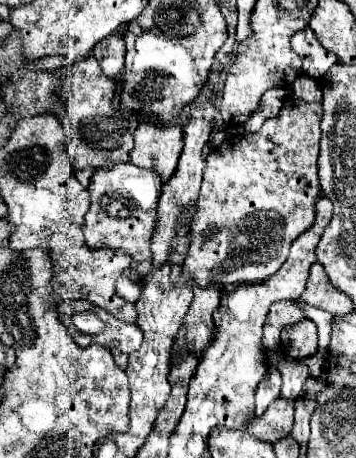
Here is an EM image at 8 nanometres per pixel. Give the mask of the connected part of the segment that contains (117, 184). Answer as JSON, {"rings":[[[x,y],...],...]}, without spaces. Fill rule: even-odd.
{"rings":[[[130,162],[118,164],[110,170],[98,170],[88,186],[88,192],[92,204],[82,226],[86,244],[102,250],[124,250],[132,256],[132,268],[136,268],[140,274],[148,274],[152,270],[150,240],[158,226],[156,208],[162,194],[162,182],[158,182],[158,174],[154,174],[154,170],[132,166]]]}

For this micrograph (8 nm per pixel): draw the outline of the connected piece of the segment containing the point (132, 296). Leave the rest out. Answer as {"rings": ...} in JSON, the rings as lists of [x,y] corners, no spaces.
{"rings":[[[120,278],[120,280],[116,282],[116,294],[122,296],[122,298],[126,298],[128,302],[136,302],[136,300],[138,300],[140,290],[136,290],[136,288],[138,288],[138,286],[132,284],[132,280],[126,280],[126,278]]]}

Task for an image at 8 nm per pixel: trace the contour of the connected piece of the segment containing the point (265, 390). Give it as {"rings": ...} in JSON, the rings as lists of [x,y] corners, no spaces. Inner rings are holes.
{"rings":[[[260,383],[256,390],[256,414],[260,416],[270,402],[274,402],[274,398],[280,396],[280,384]]]}

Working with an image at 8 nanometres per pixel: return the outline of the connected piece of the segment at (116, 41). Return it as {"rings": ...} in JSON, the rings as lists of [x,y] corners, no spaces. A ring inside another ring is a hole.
{"rings":[[[109,36],[98,42],[100,68],[108,78],[116,78],[124,66],[124,42],[120,36]]]}

